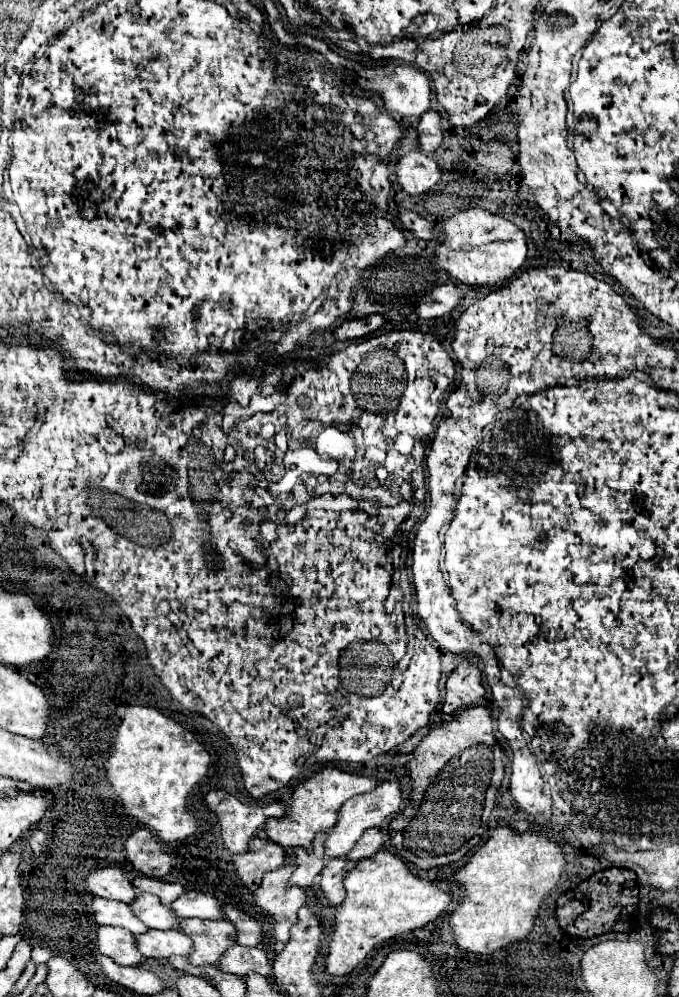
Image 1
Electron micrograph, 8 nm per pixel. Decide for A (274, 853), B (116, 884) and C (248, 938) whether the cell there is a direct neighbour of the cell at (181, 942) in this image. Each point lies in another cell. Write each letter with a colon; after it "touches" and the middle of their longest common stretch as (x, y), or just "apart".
A: apart
B: apart
C: apart

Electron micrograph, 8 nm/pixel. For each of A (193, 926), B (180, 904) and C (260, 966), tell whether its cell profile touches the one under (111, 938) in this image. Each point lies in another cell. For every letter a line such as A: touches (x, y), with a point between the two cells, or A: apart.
A: apart
B: apart
C: apart

